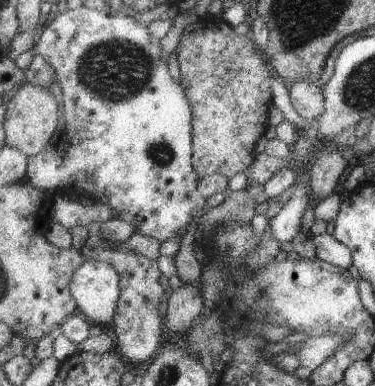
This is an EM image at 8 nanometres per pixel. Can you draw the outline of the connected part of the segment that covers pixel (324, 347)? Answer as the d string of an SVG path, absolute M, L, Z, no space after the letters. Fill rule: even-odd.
M340 333L308 337L298 353L302 359L301 366L316 370L334 356L344 344L345 336Z

